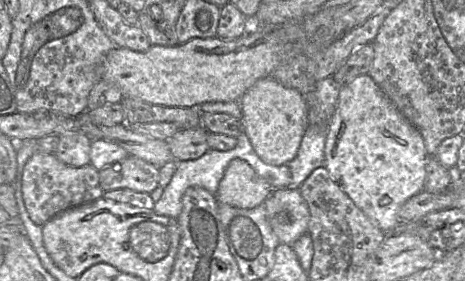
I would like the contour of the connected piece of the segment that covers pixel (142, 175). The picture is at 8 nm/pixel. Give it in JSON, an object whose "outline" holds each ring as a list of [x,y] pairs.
{"outline":[[[134,156],[106,166],[99,171],[99,183],[103,192],[131,189],[151,194],[159,186],[159,169]]]}

